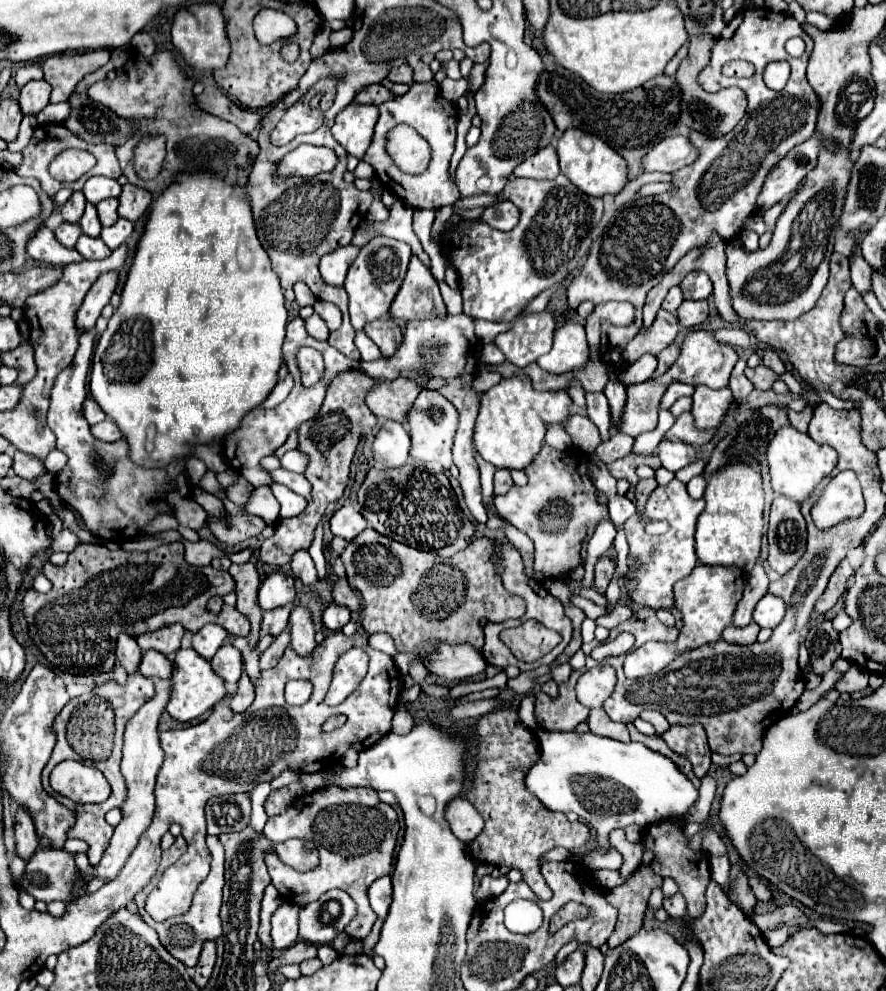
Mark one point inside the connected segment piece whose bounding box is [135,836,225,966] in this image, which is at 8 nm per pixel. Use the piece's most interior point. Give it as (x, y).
(183, 936)

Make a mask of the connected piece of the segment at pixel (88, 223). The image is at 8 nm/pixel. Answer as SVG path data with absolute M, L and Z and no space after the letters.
M87 204L87 208L85 208L85 214L83 214L83 218L79 220L79 224L81 224L81 228L83 228L83 234L87 234L87 236L99 236L101 234L101 222L99 222L99 218L97 218L97 210L95 210L95 206L93 204Z

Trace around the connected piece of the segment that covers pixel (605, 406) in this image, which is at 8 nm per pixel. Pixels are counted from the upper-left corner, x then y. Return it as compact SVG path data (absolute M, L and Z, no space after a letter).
M589 392L589 394L585 394L585 398L587 398L587 414L595 422L595 426L599 428L601 442L607 442L611 438L611 434L609 434L609 428L611 428L609 402L603 392L597 392L597 394Z

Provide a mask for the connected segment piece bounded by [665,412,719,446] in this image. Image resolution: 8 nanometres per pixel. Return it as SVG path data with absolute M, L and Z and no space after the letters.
M687 412L687 414L681 414L677 418L677 422L665 432L665 440L671 440L671 442L679 440L679 442L685 442L691 446L703 446L715 438L717 430L719 428L705 428L705 430L695 428L693 416Z

